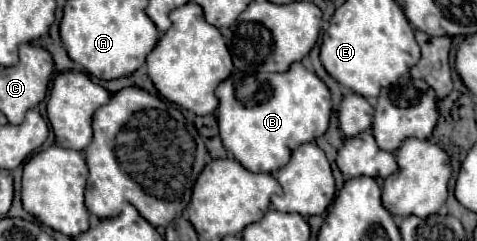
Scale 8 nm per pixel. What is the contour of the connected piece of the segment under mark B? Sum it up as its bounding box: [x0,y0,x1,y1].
[215,62,329,174]

